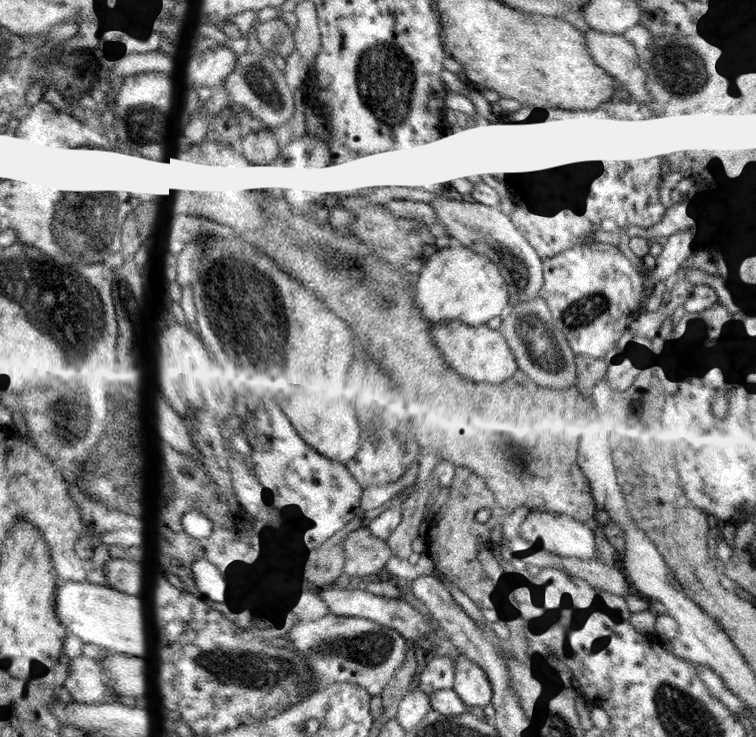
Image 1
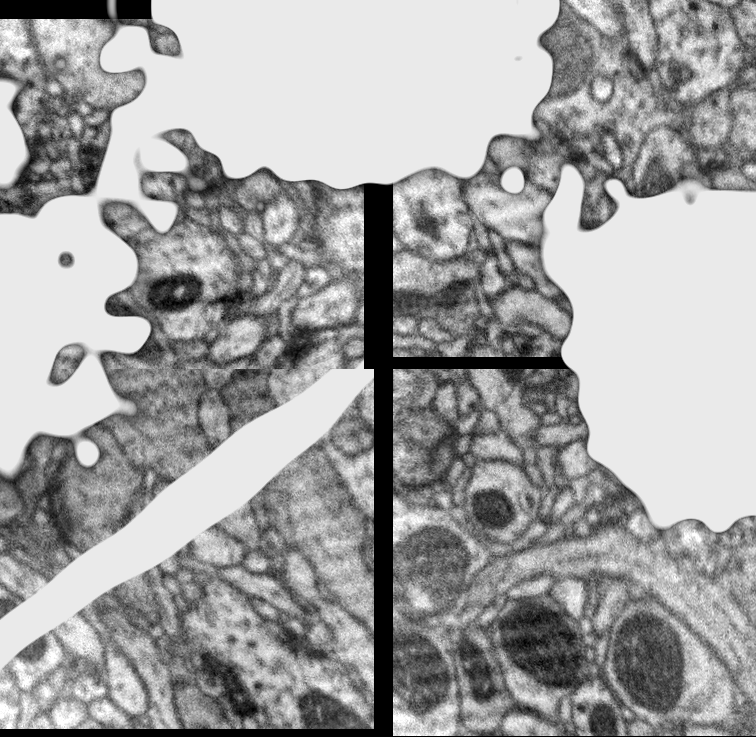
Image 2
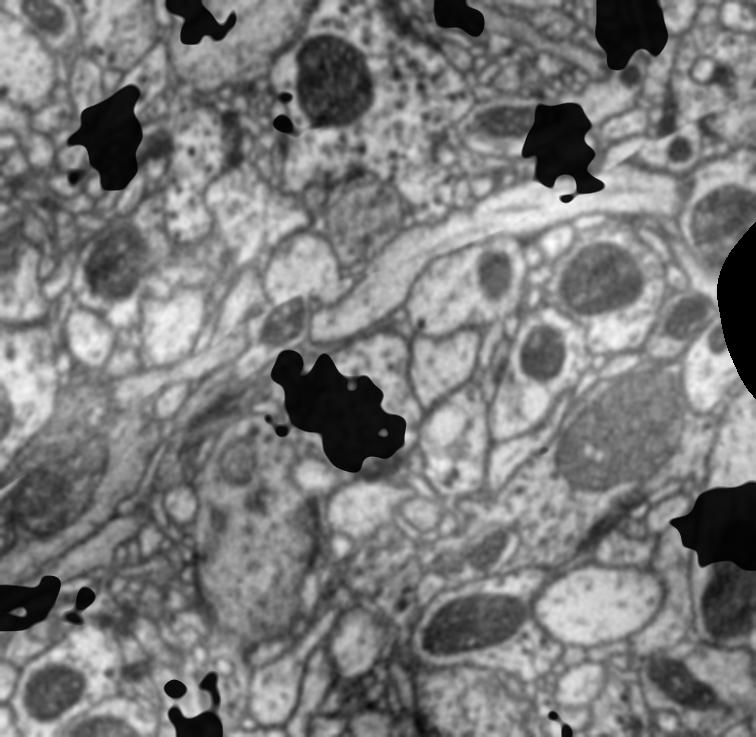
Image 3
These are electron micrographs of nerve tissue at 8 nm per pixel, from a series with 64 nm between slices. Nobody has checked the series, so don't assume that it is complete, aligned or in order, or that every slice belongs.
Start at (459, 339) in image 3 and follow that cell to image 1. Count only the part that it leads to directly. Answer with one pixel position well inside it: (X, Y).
(335, 434)

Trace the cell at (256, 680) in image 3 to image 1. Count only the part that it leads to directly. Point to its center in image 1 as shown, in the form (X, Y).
(470, 683)

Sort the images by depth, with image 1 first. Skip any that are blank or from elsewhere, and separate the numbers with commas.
1, 2, 3

